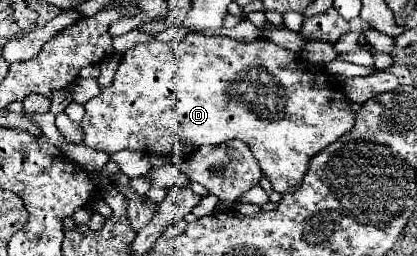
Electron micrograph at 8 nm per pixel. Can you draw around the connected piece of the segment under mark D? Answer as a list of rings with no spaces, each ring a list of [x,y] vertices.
[[[188,34],[184,40],[180,42],[148,42],[148,44],[138,44],[134,48],[130,48],[124,56],[122,62],[118,66],[118,72],[114,76],[114,82],[108,88],[102,88],[102,92],[88,100],[84,104],[86,114],[80,122],[80,128],[84,132],[84,144],[94,148],[94,150],[104,150],[108,154],[118,152],[118,150],[136,150],[136,152],[146,152],[146,154],[169,155],[174,154],[175,157],[184,159],[188,154],[192,154],[192,150],[200,148],[200,146],[216,146],[218,142],[228,142],[228,140],[242,140],[250,146],[250,150],[254,152],[254,156],[258,158],[260,170],[270,178],[272,188],[276,192],[286,192],[286,190],[294,190],[296,186],[300,186],[304,174],[306,174],[306,166],[310,162],[310,158],[324,150],[328,144],[332,144],[336,138],[340,138],[344,132],[348,132],[354,126],[354,112],[348,110],[348,98],[346,94],[340,90],[338,82],[330,80],[330,76],[322,74],[320,66],[312,66],[306,60],[298,60],[296,56],[292,56],[288,50],[276,46],[270,40],[254,40],[250,44],[232,40],[228,36],[204,36],[204,34]]]

